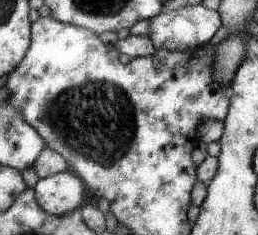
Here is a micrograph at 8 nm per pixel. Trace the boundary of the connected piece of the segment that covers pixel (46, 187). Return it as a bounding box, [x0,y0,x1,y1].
[32,169,83,214]

